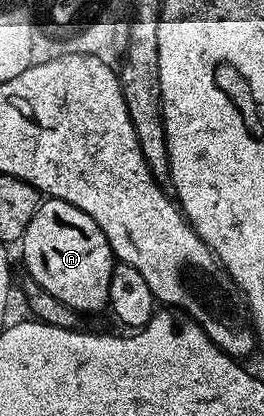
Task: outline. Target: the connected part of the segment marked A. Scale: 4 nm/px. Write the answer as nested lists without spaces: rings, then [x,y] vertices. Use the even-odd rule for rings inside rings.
[[[42,199],[40,206],[35,210],[35,218],[31,218],[24,236],[19,241],[20,248],[21,256],[25,259],[25,268],[29,271],[28,279],[43,286],[43,290],[47,290],[49,296],[55,297],[69,308],[74,308],[78,314],[97,312],[108,305],[109,283],[115,257],[103,230],[99,230],[97,223],[87,214],[83,214],[83,210],[62,200]]]

